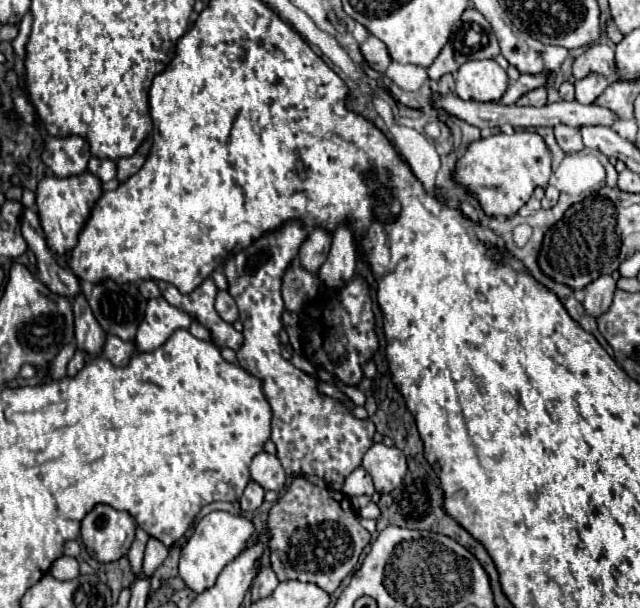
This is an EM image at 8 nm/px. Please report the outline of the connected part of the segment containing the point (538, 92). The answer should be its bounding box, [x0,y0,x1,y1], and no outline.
[517,88,547,106]

